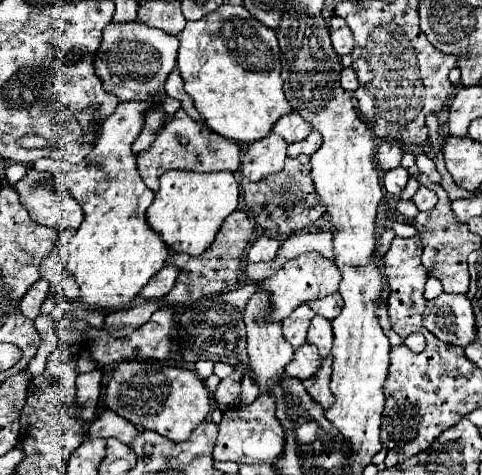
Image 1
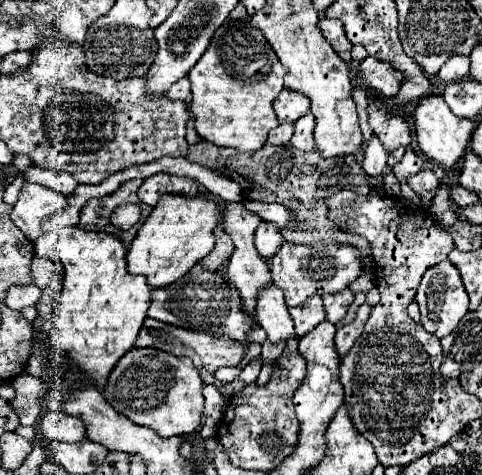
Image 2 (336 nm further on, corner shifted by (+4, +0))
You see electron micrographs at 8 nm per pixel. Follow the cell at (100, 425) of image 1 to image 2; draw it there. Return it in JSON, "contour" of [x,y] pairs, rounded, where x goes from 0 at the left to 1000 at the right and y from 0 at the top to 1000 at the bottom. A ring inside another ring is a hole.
{"contour":[[[98,865],[85,878],[85,912],[93,924],[122,924],[122,928],[139,928],[139,933],[160,933],[168,924],[176,924],[176,899],[172,886],[164,886],[160,878],[135,874],[127,865]]]}

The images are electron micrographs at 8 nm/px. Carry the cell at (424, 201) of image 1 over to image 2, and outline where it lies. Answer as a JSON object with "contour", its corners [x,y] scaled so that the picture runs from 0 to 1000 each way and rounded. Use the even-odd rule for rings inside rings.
{"contour":[[[873,356],[869,364],[861,364],[857,373],[849,373],[844,389],[861,402],[861,406],[873,406],[873,402],[898,402],[911,394],[911,381],[907,373],[890,360],[890,356]]]}

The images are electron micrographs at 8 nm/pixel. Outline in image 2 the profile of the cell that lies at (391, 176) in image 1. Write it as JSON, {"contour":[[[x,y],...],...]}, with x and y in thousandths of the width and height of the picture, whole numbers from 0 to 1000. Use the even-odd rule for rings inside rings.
{"contour":[[[774,284],[774,288],[766,293],[757,318],[753,318],[753,356],[757,356],[757,364],[770,368],[770,373],[790,368],[795,352],[803,347],[803,331],[807,331],[803,314],[799,314],[799,309],[790,305],[790,297]]]}

